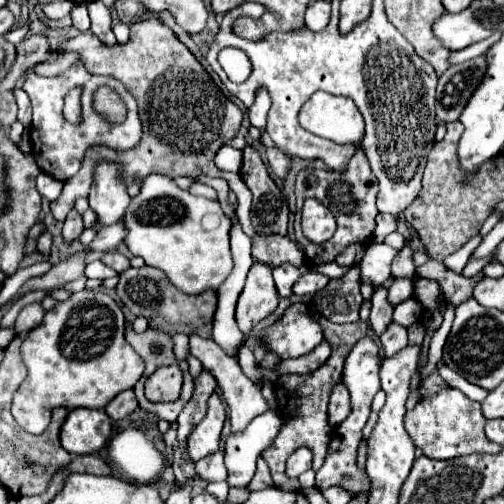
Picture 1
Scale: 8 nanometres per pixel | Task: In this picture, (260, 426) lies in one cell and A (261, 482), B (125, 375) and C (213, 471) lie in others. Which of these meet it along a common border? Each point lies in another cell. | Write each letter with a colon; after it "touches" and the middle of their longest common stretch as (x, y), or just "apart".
A: touches (255, 471)
B: apart
C: touches (224, 463)

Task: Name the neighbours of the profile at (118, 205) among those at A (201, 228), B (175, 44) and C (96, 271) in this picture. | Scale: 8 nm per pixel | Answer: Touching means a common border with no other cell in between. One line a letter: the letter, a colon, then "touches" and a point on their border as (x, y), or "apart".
A: touches (125, 209)
B: touches (94, 172)
C: apart

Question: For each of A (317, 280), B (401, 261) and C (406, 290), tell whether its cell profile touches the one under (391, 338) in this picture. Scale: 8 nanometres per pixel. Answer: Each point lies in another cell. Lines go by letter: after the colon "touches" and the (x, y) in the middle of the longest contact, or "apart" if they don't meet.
A: apart
B: apart
C: apart

